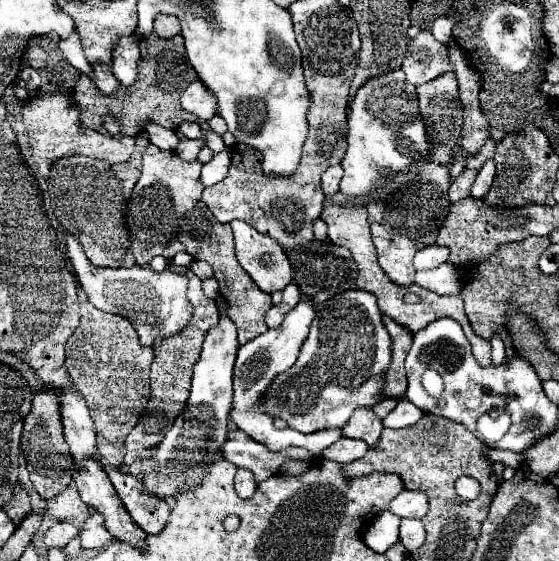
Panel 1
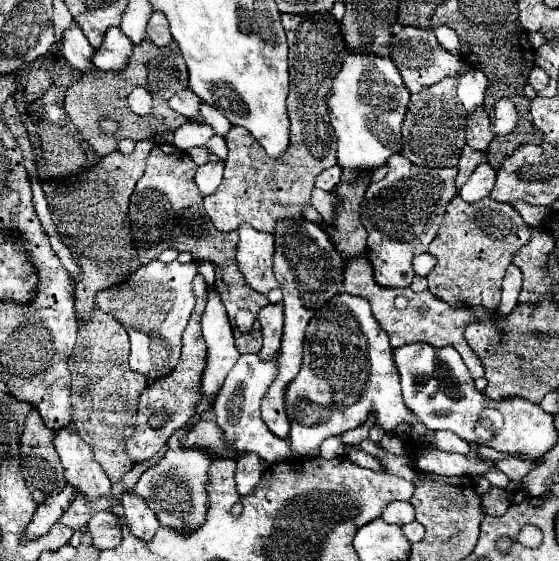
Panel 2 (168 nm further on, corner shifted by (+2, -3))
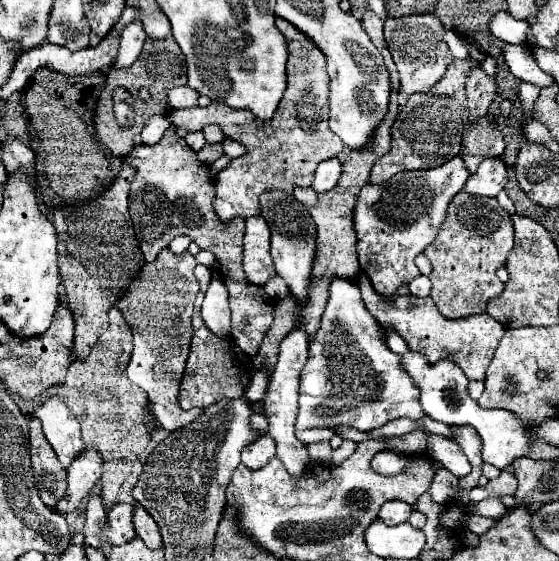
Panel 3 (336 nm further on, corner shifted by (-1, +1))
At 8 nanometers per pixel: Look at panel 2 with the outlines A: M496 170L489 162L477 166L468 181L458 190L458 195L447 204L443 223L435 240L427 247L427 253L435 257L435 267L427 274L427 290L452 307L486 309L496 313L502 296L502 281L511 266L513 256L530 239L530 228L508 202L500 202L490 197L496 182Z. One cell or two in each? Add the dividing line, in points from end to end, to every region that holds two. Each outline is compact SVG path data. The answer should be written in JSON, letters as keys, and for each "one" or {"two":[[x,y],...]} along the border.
{"A":{"two":[[458,193],[467,202],[474,202],[487,195],[489,196]]}}

